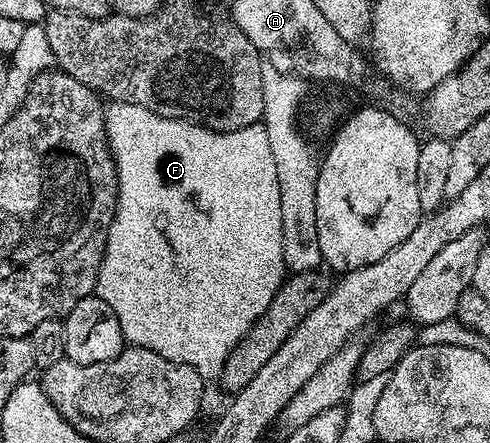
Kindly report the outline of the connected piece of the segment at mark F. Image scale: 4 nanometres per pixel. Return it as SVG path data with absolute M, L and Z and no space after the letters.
M113 102L105 112L105 136L109 153L117 166L117 206L113 210L113 222L109 225L105 241L105 255L97 273L96 297L107 300L111 312L119 319L119 328L126 343L151 352L159 352L175 364L187 364L199 372L203 380L220 379L227 356L245 338L245 334L267 310L267 304L279 292L287 277L283 260L283 215L279 209L279 176L275 176L275 159L245 158L245 142L205 142L210 127L196 126L196 121L159 116L139 104Z

